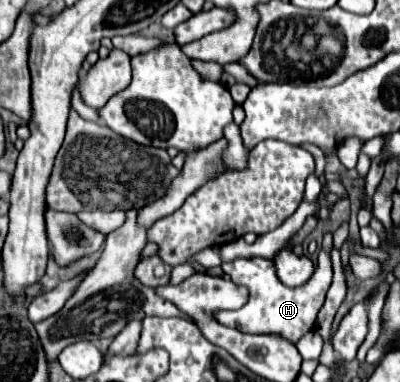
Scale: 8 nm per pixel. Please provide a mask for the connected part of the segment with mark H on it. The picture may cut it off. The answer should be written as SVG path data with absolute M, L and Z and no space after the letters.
M325 248L319 250L317 268L309 282L305 282L299 288L289 288L279 282L275 274L273 260L265 258L235 258L233 262L225 262L223 272L231 276L231 280L239 286L245 286L249 290L249 300L239 310L217 310L215 320L223 326L237 328L241 332L255 332L255 334L279 334L281 338L289 340L291 344L297 344L307 330L313 330L317 324L317 314L325 302L325 294L333 280L333 266L331 256Z

